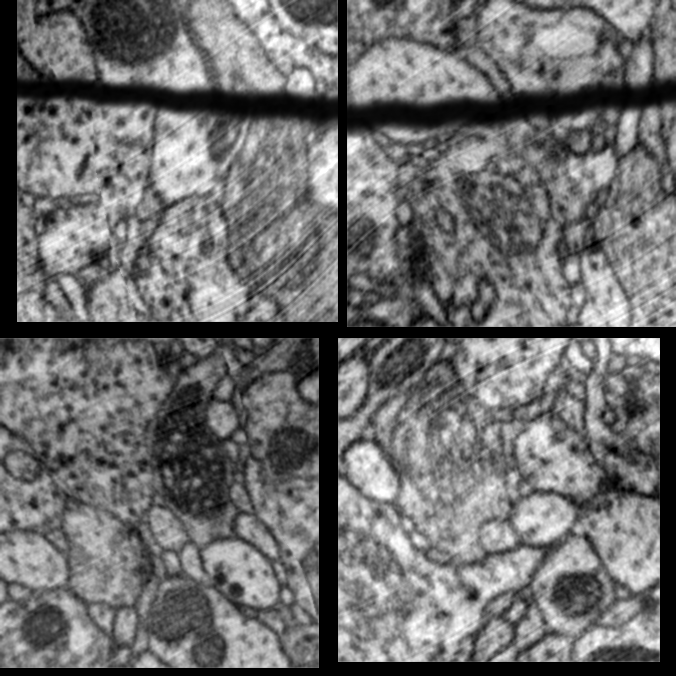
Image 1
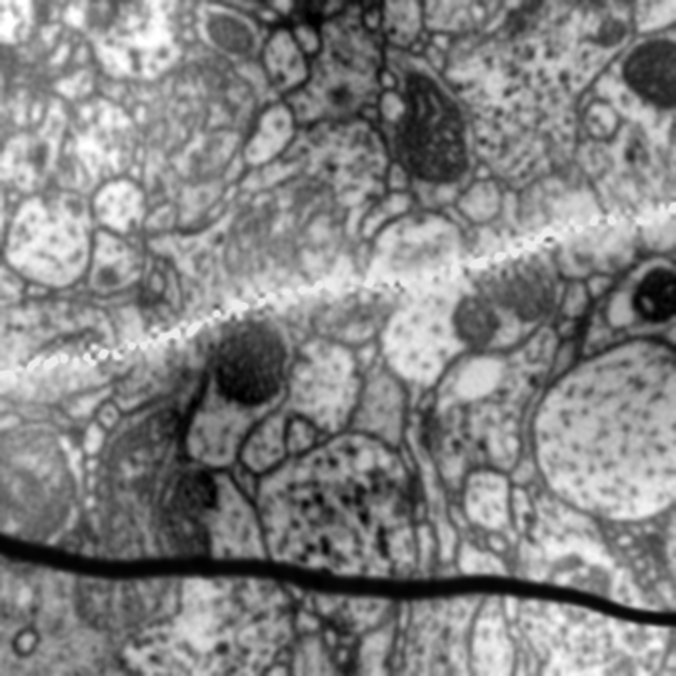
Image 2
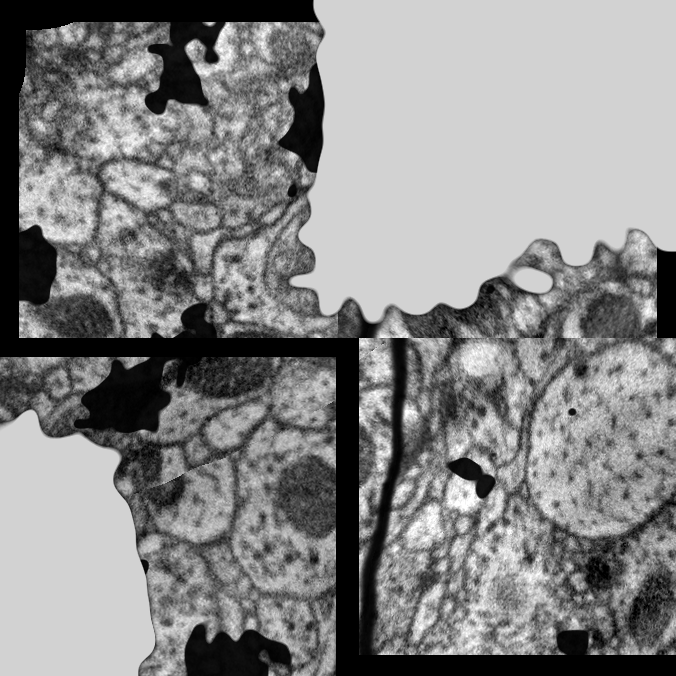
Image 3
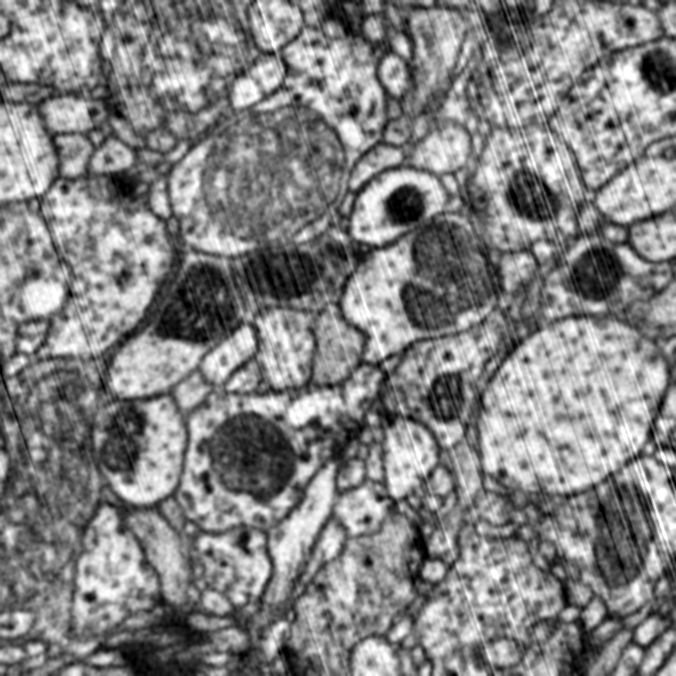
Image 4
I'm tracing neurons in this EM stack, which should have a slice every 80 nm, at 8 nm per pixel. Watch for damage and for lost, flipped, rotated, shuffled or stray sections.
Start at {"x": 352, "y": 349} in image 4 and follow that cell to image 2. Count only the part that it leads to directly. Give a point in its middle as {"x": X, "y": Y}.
{"x": 382, "y": 411}

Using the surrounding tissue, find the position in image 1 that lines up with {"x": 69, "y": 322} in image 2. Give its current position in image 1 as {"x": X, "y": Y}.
{"x": 629, "y": 638}

